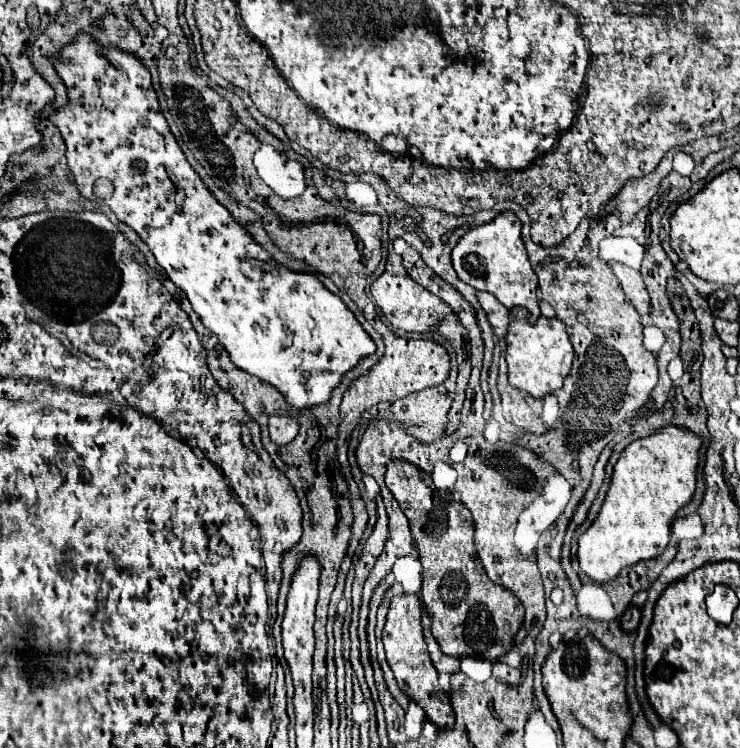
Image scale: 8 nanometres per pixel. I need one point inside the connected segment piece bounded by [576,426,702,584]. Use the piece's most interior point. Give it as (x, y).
(655, 476)

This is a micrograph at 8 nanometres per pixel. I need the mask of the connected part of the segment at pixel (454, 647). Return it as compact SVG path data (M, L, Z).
M392 460L388 462L386 472L386 486L398 500L402 512L410 520L412 538L420 552L420 562L424 566L422 572L422 600L426 604L428 616L432 618L432 634L436 642L440 644L440 650L450 656L476 656L486 660L500 660L506 652L514 646L514 636L524 620L524 606L518 606L518 598L488 580L484 574L484 568L480 566L480 560L476 558L474 542L472 542L472 516L468 508L462 502L448 500L432 482L430 474L420 470L418 466L406 462L406 460Z

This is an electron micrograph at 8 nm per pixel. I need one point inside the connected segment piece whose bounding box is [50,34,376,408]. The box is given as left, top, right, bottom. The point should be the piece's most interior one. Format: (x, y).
(287, 328)

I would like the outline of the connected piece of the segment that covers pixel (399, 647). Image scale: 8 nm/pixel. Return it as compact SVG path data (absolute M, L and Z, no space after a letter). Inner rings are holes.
M400 594L400 596L392 598L384 634L382 634L382 642L384 642L388 664L396 676L400 690L410 700L414 700L418 706L424 708L428 720L432 724L436 724L440 730L452 730L456 716L454 716L454 710L450 704L450 696L448 696L448 692L442 690L442 686L438 682L438 672L426 650L426 642L422 636L422 610L420 610L420 600L416 594Z

